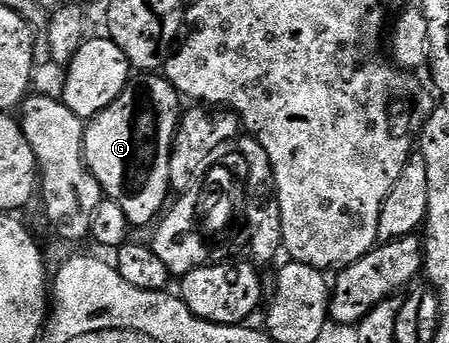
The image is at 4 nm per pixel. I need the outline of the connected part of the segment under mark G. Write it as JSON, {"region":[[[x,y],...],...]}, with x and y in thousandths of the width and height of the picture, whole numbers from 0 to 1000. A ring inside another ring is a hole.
{"region":[[[334,213],[316,224],[310,242],[292,239],[247,312],[198,350],[187,382],[192,484],[209,507],[232,569],[236,557],[234,577],[263,592],[301,665],[345,647],[363,618],[361,589],[381,560],[381,475],[374,461],[374,431],[359,411],[365,324],[405,324],[403,286],[376,230],[352,213]]]}

